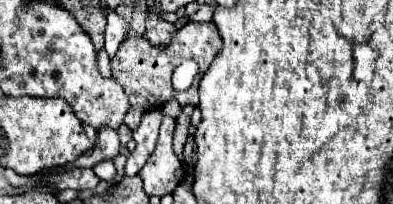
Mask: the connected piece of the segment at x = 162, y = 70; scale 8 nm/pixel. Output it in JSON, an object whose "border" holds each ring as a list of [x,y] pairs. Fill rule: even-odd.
{"border":[[[187,22],[183,28],[179,28],[173,34],[171,42],[167,46],[155,46],[147,38],[137,38],[137,36],[127,38],[119,46],[119,52],[111,60],[113,78],[123,86],[125,94],[129,96],[129,104],[131,104],[131,108],[125,116],[125,124],[131,130],[135,130],[139,126],[141,116],[145,112],[149,112],[149,108],[163,108],[163,104],[169,102],[169,100],[177,100],[181,106],[187,106],[187,104],[197,106],[199,104],[197,86],[199,86],[199,80],[201,80],[201,74],[205,74],[209,70],[209,66],[211,66],[213,58],[217,56],[219,48],[221,48],[221,36],[219,36],[213,22],[203,22],[203,24]],[[185,58],[193,58],[199,64],[199,74],[197,74],[197,78],[195,78],[195,82],[191,84],[189,90],[177,92],[171,86],[171,74],[179,66],[179,62],[185,60]]]}

